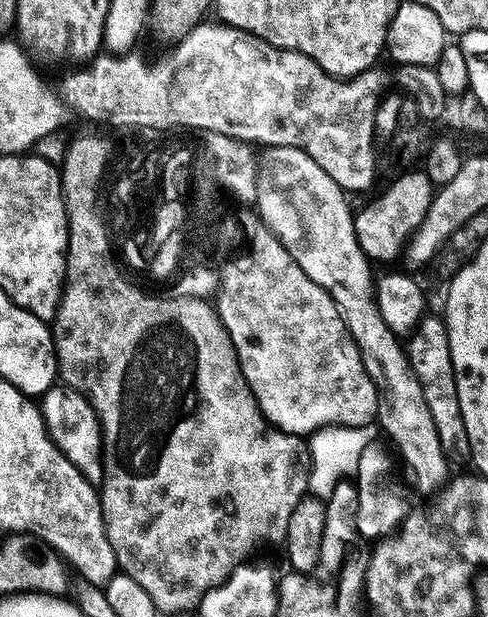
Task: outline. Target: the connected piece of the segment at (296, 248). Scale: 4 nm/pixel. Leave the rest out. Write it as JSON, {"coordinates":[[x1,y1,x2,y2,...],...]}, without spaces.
{"coordinates":[[268,146,261,153,262,160,259,159,256,164,256,202,258,202,256,213,258,217,262,219,266,228,277,236,280,244,284,244,292,260,296,260,296,264,300,264,300,268,304,268,307,276,316,284,320,284,320,288,324,288,324,292,328,292,328,296,336,304,352,340,358,345,364,368,380,395,377,425,380,430,380,425,382,425,383,432,387,434,385,437,392,443,393,449,397,451,400,458,400,453,402,453,407,468,414,473,415,488,422,494,436,493,445,484,446,477,450,474,451,463,442,450,436,424,424,400,418,378,411,371,407,353,403,347,402,350,398,347,399,339,385,323,375,295,373,293,370,295,370,270,367,266,369,263,356,240,352,206,350,210,349,204,346,203,347,191,338,186,303,150,287,146]]}

